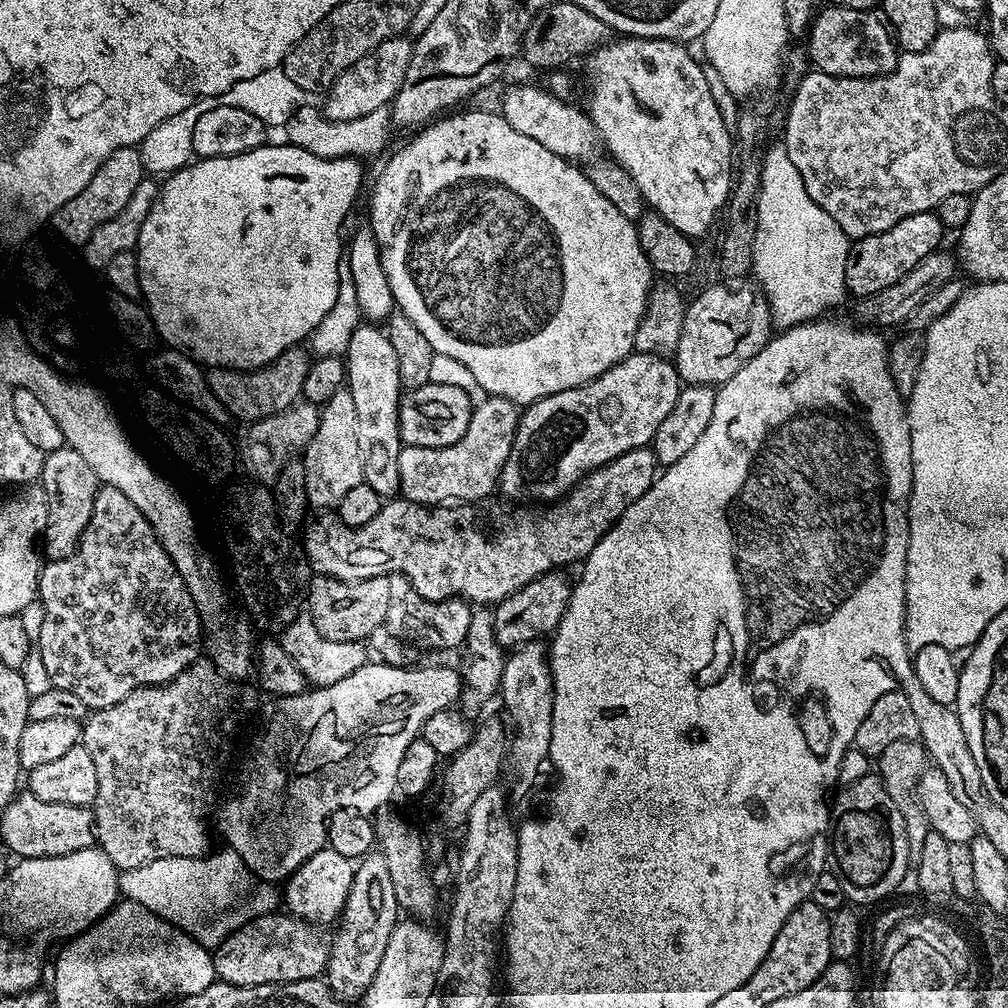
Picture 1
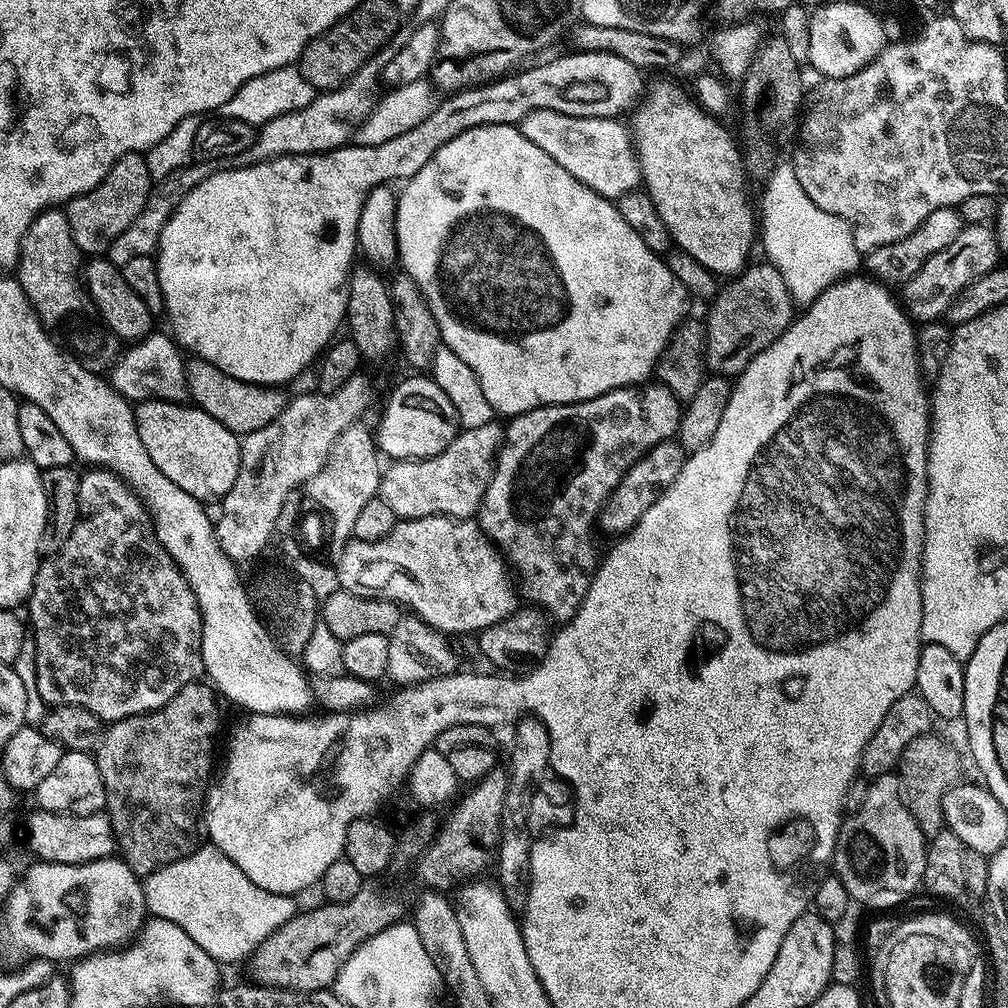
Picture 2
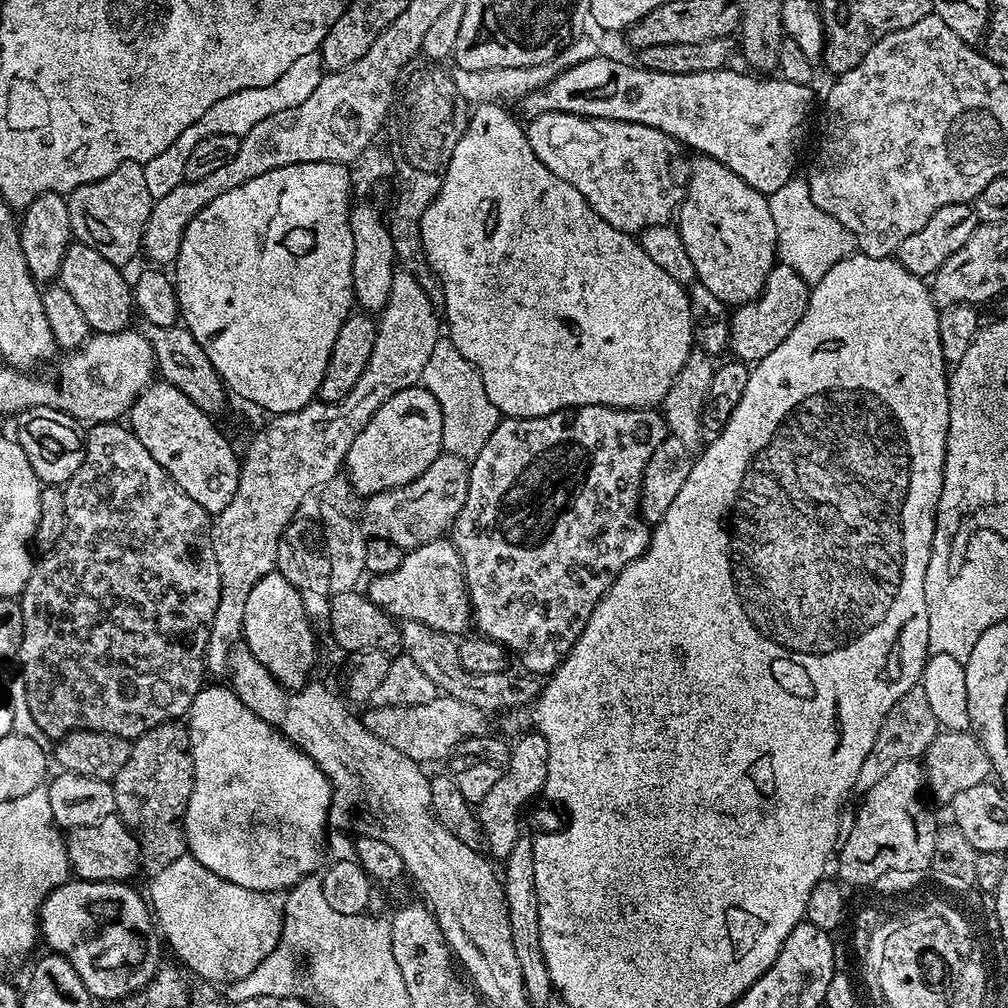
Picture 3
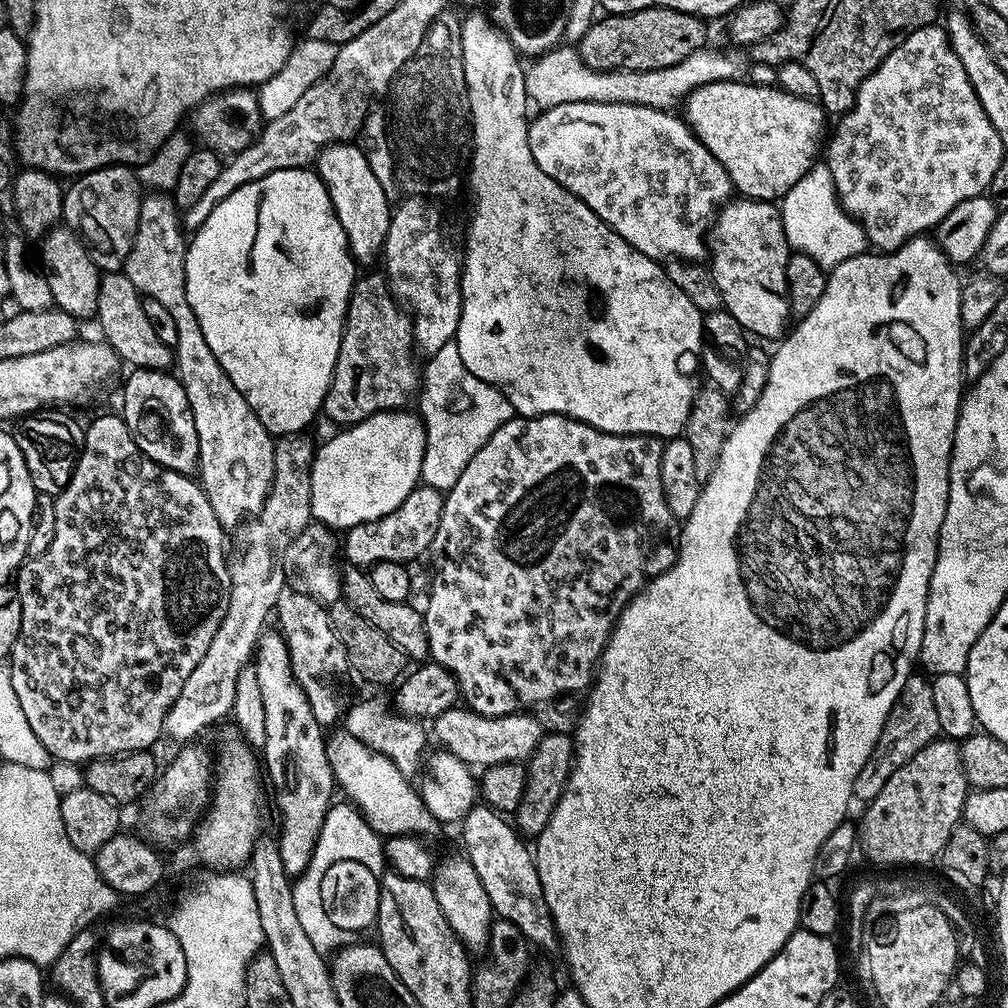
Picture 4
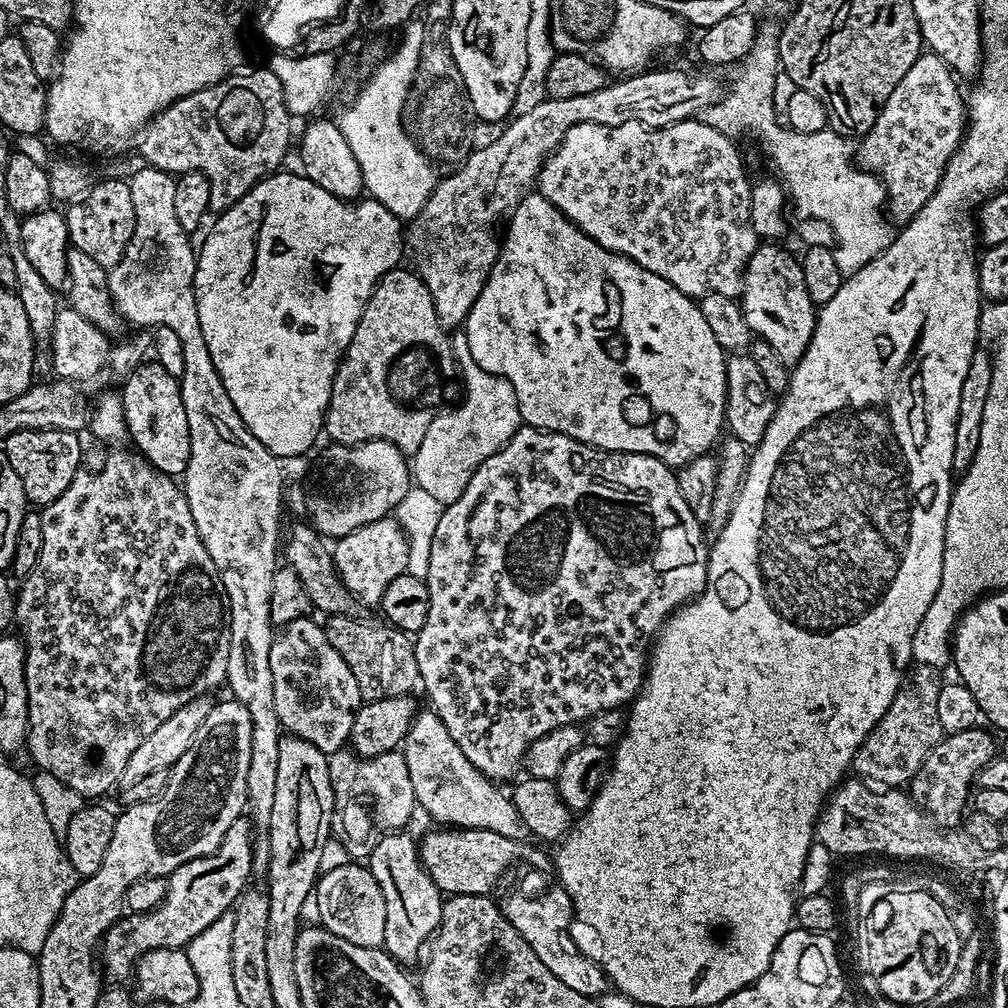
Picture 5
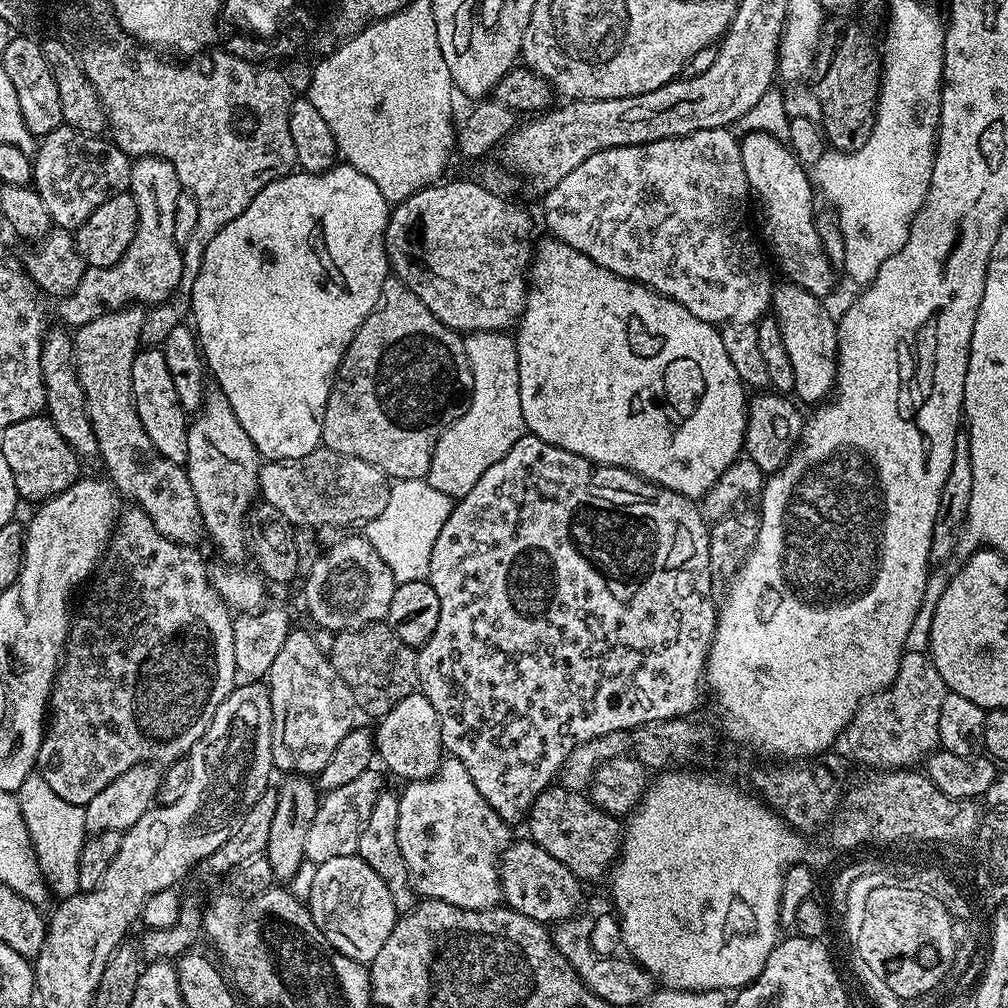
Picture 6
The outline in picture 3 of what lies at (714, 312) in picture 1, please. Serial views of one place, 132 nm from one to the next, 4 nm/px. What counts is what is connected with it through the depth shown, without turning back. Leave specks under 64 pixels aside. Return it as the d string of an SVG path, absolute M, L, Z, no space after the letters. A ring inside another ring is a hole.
M777 263L770 270L764 288L752 300L739 305L731 313L726 324L728 344L732 347L731 355L745 362L755 362L766 358L777 346L786 342L786 334L798 326L802 314L806 314L810 286L790 266Z

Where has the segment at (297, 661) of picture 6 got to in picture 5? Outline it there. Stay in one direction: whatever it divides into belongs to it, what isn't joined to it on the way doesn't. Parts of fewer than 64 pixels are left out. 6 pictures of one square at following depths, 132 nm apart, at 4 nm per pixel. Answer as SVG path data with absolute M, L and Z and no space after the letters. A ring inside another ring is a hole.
M307 616L298 617L283 625L270 646L270 674L274 674L274 707L278 710L280 727L285 733L305 739L313 743L318 750L331 754L339 752L349 743L354 718L362 705L362 697L358 690L358 682L354 682L354 674L350 674L350 666L346 666L346 658L330 646L330 638L326 638L323 623L315 622Z

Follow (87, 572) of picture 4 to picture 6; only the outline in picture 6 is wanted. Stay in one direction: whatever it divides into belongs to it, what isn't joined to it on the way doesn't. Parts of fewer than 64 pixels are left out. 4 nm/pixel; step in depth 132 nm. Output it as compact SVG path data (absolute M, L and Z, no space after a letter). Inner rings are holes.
M135 506L129 509L129 512L119 513L116 530L112 534L112 543L106 553L104 573L102 568L95 577L96 585L89 590L80 613L77 616L75 613L71 621L66 651L57 671L56 680L52 684L50 715L46 720L42 746L38 750L36 759L38 774L46 778L46 783L53 788L54 794L58 794L58 798L66 798L66 802L81 806L88 804L90 798L98 794L98 790L106 790L106 786L110 786L114 778L126 774L126 770L147 765L149 762L156 766L167 766L173 764L175 760L185 759L192 747L202 738L202 734L206 734L218 706L222 706L224 699L238 684L238 671L234 658L234 616L216 592L209 566L204 565L203 558L196 553L197 549L193 545L179 544L166 538L153 526L142 509Z

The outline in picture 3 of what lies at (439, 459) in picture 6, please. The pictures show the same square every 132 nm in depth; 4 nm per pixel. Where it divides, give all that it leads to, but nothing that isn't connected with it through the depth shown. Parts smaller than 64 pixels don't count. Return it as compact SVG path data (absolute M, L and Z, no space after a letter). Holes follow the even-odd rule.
M441 338L434 346L426 361L426 370L422 370L422 386L430 394L434 394L434 398L438 398L438 410L442 410L443 451L449 456L465 458L479 454L502 417L498 406L490 402L478 370L469 360L462 358L451 339Z

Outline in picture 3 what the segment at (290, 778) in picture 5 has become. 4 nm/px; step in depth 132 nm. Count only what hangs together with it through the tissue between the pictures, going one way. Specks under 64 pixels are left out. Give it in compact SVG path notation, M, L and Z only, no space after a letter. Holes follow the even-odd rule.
M274 570L264 575L250 590L243 614L242 638L245 647L289 691L303 688L314 666L316 642L312 628L314 626L308 619L301 595L280 572Z

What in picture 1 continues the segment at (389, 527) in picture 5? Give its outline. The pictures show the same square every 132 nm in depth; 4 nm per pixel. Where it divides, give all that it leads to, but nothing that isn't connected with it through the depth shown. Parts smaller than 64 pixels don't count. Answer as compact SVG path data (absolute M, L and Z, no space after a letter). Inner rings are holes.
M488 396L473 407L470 426L458 442L445 448L401 447L398 468L403 499L429 506L456 506L461 502L480 502L476 500L495 493L514 446L520 413L511 400Z

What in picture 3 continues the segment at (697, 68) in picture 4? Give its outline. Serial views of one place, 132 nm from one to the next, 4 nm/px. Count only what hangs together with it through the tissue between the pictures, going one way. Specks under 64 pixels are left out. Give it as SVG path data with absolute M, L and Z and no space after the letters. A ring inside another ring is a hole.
M585 34L577 35L568 41L552 59L535 64L534 66L510 66L509 68L495 68L494 70L462 70L456 68L452 72L454 86L458 86L458 94L468 100L469 105L479 106L491 102L517 101L531 92L539 92L541 88L548 85L562 70L570 66L578 66L578 62L586 62L598 55L598 48L590 37Z

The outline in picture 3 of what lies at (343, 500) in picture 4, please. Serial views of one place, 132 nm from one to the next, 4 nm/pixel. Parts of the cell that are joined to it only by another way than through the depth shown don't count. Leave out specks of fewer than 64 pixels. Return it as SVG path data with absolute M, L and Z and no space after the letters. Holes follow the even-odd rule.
M423 386L407 388L391 396L376 411L374 418L370 418L366 430L362 430L358 438L354 438L346 461L346 479L360 498L367 498L391 488L401 488L418 478L418 474L422 474L426 466L430 466L430 462L437 460L442 455L443 447L442 410L438 410L438 398L434 398L434 394L430 394Z

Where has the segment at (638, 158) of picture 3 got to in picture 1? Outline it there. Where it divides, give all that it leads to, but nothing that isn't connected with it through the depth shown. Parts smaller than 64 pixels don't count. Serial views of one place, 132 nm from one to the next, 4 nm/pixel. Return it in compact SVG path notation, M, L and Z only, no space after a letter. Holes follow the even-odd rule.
M520 84L505 94L502 115L506 122L510 122L510 126L514 126L514 130L518 130L518 134L526 134L526 138L542 142L546 150L558 154L563 160L580 162L580 159L583 161L595 153L592 151L596 144L598 148L598 137L587 111L583 107L575 108L574 105L567 100L559 100L547 87L535 88L532 84Z

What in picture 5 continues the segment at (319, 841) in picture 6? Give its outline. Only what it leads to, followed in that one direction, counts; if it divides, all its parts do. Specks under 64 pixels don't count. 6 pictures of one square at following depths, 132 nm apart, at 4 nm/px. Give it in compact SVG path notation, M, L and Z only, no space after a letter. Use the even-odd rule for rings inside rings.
M341 750L328 756L328 764L333 788L335 827L340 827L339 835L346 841L349 857L366 858L372 853L373 841L389 832L403 829L412 811L417 811L406 758L400 750L374 757L359 756L352 750Z

